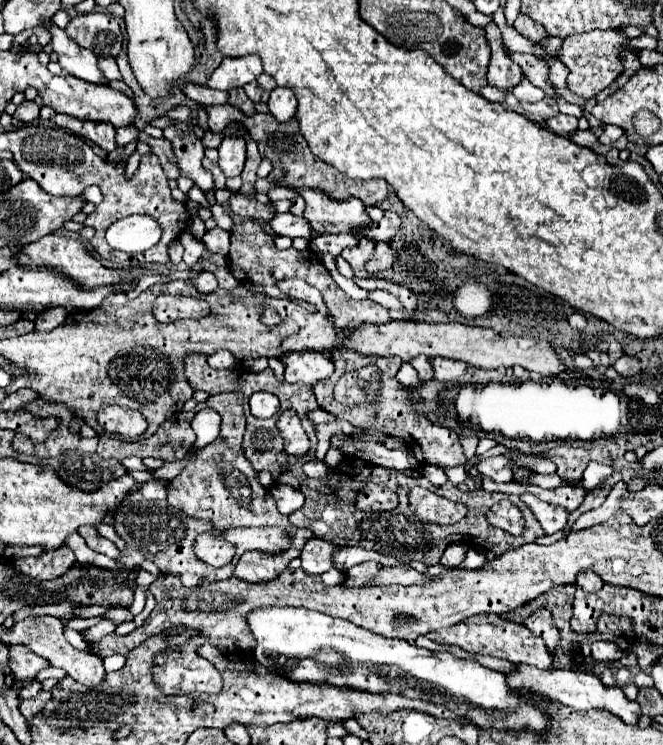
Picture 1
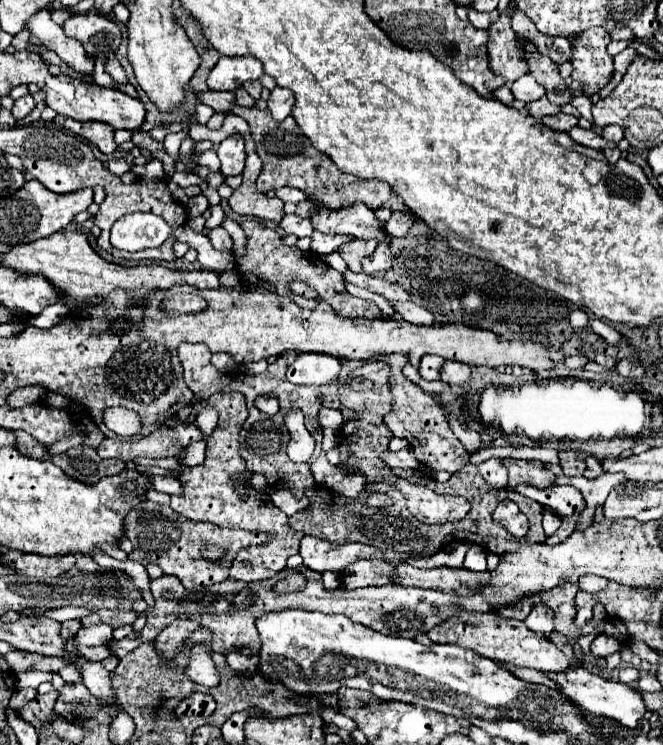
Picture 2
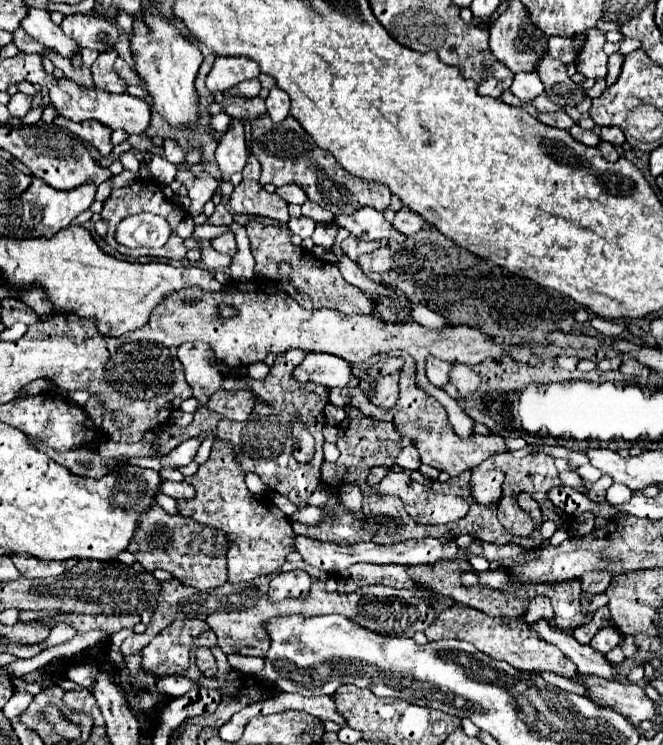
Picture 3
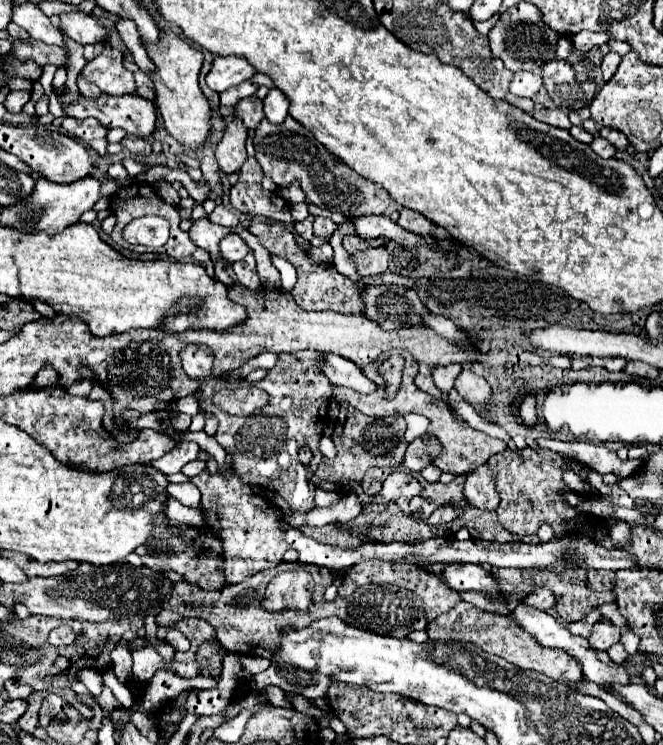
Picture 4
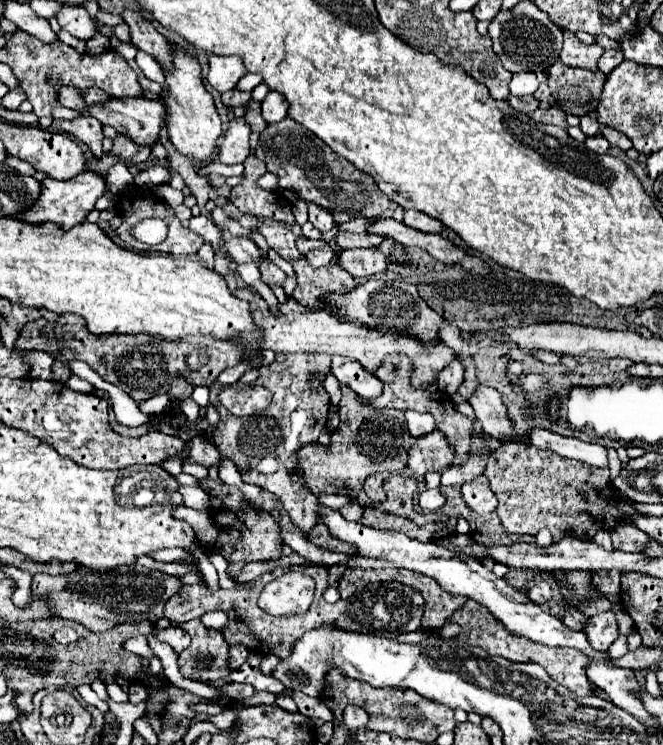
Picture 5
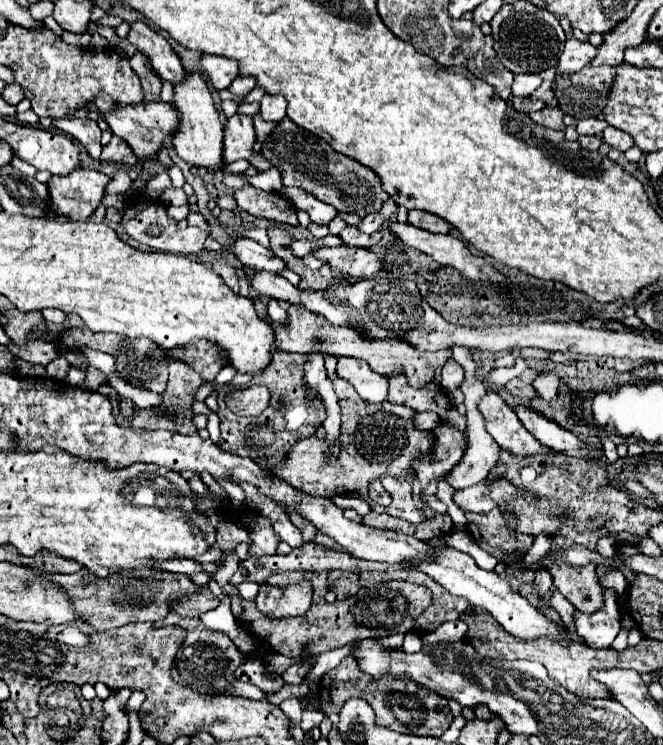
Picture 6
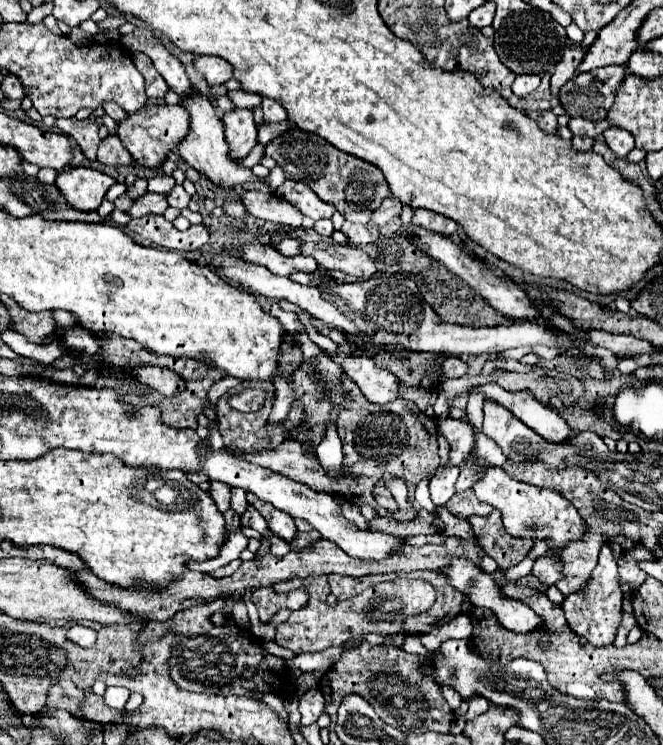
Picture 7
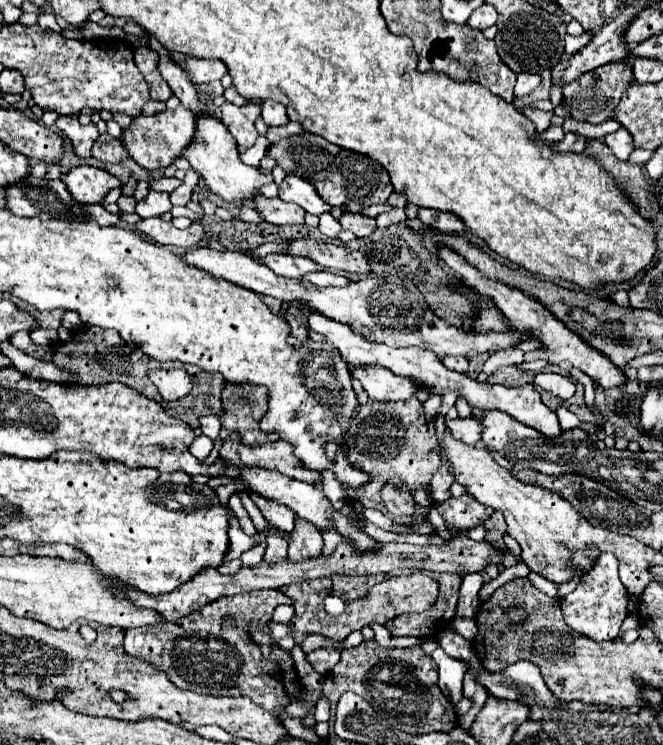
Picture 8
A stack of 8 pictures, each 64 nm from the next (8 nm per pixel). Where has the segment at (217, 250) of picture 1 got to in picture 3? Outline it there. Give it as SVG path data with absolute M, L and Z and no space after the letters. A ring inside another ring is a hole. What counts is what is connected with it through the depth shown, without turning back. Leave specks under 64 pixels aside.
M224 232L224 234L216 236L216 238L212 238L212 248L218 250L218 252L226 252L226 254L234 256L236 254L236 240L234 240L234 236L230 232Z

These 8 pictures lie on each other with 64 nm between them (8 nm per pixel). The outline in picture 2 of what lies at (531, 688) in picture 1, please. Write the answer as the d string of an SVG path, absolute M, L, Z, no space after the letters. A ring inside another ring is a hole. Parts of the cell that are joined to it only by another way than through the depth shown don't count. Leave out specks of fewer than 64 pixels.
M568 668L566 672L546 672L546 676L552 682L556 682L560 694L564 694L568 698L568 702L578 706L580 710L614 718L614 720L622 722L622 726L628 726L628 728L640 726L646 706L642 706L642 696L638 690L632 690L630 686L620 684L620 682L606 680L598 674L592 674L592 672L582 670L582 668Z

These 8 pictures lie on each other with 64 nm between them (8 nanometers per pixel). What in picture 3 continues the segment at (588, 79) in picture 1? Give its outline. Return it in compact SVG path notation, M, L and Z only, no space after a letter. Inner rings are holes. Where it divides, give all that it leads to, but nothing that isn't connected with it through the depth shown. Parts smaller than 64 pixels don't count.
M588 30L586 32L584 46L576 58L576 72L578 74L582 74L584 78L592 78L592 80L606 76L608 56L602 50L604 44L606 44L606 38L604 38L602 30Z

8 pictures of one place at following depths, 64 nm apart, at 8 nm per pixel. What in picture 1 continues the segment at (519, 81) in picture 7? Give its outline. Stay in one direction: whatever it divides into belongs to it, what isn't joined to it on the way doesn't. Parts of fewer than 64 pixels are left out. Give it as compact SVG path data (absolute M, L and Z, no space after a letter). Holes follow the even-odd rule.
M522 80L522 82L512 90L512 94L514 94L520 102L540 102L540 100L546 96L540 88L532 86L528 80Z

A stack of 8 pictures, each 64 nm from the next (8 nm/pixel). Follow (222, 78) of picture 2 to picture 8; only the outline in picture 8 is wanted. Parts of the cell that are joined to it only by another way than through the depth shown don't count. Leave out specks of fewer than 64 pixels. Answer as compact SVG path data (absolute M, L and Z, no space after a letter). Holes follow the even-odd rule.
M188 58L186 70L198 84L208 84L212 80L220 80L224 74L228 74L228 68L220 60L204 60L204 58Z

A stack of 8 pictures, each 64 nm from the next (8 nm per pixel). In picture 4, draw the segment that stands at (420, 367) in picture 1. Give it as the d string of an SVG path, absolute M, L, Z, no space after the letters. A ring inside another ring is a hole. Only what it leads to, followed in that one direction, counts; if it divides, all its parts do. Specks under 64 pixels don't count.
M448 364L448 366L438 366L432 370L434 384L442 392L450 392L454 388L454 378L458 376L458 370L462 370L462 364Z

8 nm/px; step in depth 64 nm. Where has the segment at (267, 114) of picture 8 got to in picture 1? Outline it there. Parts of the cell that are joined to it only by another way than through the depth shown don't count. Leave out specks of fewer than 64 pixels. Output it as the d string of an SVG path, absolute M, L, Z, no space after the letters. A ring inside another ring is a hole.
M274 88L268 100L270 114L279 122L288 122L296 114L296 96L288 88Z

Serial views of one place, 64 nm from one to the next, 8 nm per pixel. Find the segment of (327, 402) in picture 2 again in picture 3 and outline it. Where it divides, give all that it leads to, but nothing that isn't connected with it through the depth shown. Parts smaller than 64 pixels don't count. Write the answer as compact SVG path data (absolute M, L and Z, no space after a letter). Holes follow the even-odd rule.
M394 354L394 356L402 356L404 365L400 372L400 380L398 380L398 388L400 388L400 398L396 402L396 406L392 410L384 410L384 408L376 408L368 402L368 394L362 392L360 388L330 388L328 390L328 404L332 406L340 406L344 408L348 402L352 402L352 406L358 406L364 414L378 418L378 420L386 420L392 422L394 428L402 434L408 436L412 440L412 444L418 448L420 452L420 462L422 464L430 464L432 468L440 470L440 472L448 472L450 476L458 476L468 468L478 466L480 462L484 462L486 458L494 456L496 452L506 452L506 444L502 436L496 434L474 434L470 440L460 438L456 432L444 432L448 428L448 416L446 410L440 402L436 402L436 398L428 396L422 388L416 386L416 365L415 361L408 354Z

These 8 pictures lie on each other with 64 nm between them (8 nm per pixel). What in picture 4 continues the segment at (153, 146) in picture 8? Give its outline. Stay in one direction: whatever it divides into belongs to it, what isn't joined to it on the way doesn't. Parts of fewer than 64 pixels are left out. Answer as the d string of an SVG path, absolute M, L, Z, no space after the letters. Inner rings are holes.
M102 94L100 98L78 98L76 102L64 106L62 110L78 120L96 118L106 128L122 128L126 134L148 138L156 128L156 106L150 100L144 100L134 94L110 96Z

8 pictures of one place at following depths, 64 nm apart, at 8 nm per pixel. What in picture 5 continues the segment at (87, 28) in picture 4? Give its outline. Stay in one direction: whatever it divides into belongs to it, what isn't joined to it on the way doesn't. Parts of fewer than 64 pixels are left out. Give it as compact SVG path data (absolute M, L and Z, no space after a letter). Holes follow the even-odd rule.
M62 6L60 12L56 14L58 24L68 30L72 36L80 38L80 40L90 40L94 38L94 34L98 32L96 22L90 18L90 14L80 8L80 6Z

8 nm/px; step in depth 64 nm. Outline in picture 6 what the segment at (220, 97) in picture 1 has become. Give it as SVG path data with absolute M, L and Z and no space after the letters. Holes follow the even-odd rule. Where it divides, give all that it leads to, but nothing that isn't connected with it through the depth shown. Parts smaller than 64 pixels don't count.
M254 114L252 120L254 120L256 136L258 136L258 144L256 144L256 150L258 150L258 148L260 148L260 142L264 142L264 138L268 138L268 134L276 128L276 124L274 124L274 122L266 122L266 120L262 120L260 114Z

